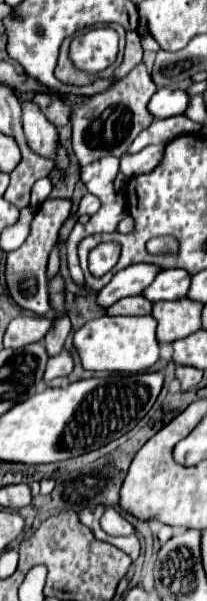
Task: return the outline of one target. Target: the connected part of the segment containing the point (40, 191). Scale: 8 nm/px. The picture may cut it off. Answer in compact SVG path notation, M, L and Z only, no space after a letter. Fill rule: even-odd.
M40 178L34 188L32 188L32 200L30 200L30 208L36 212L40 208L40 204L50 196L52 192L52 182L50 178Z

